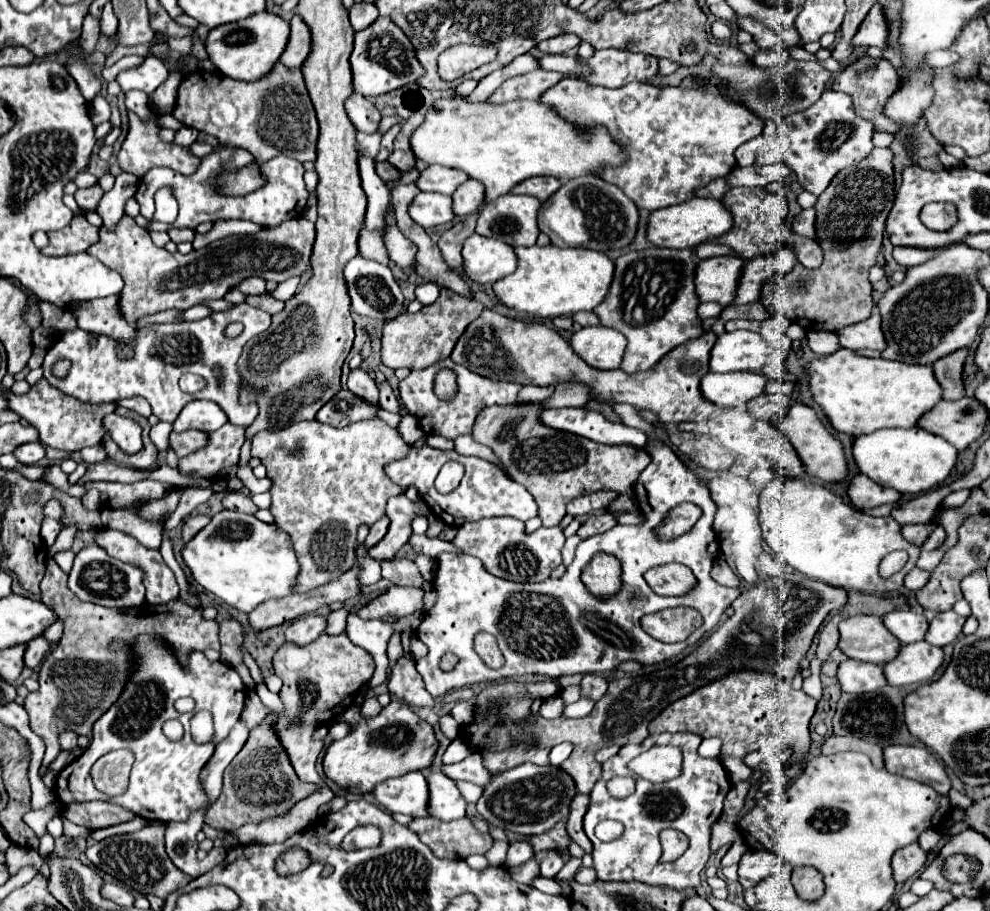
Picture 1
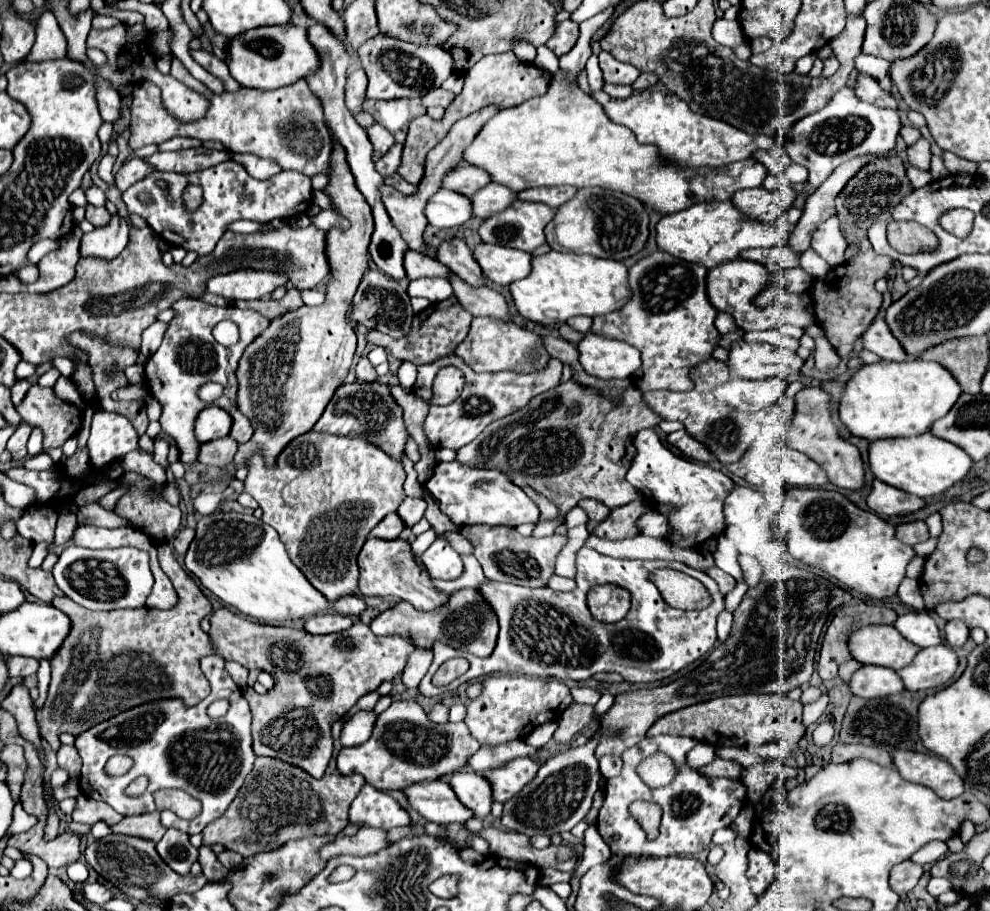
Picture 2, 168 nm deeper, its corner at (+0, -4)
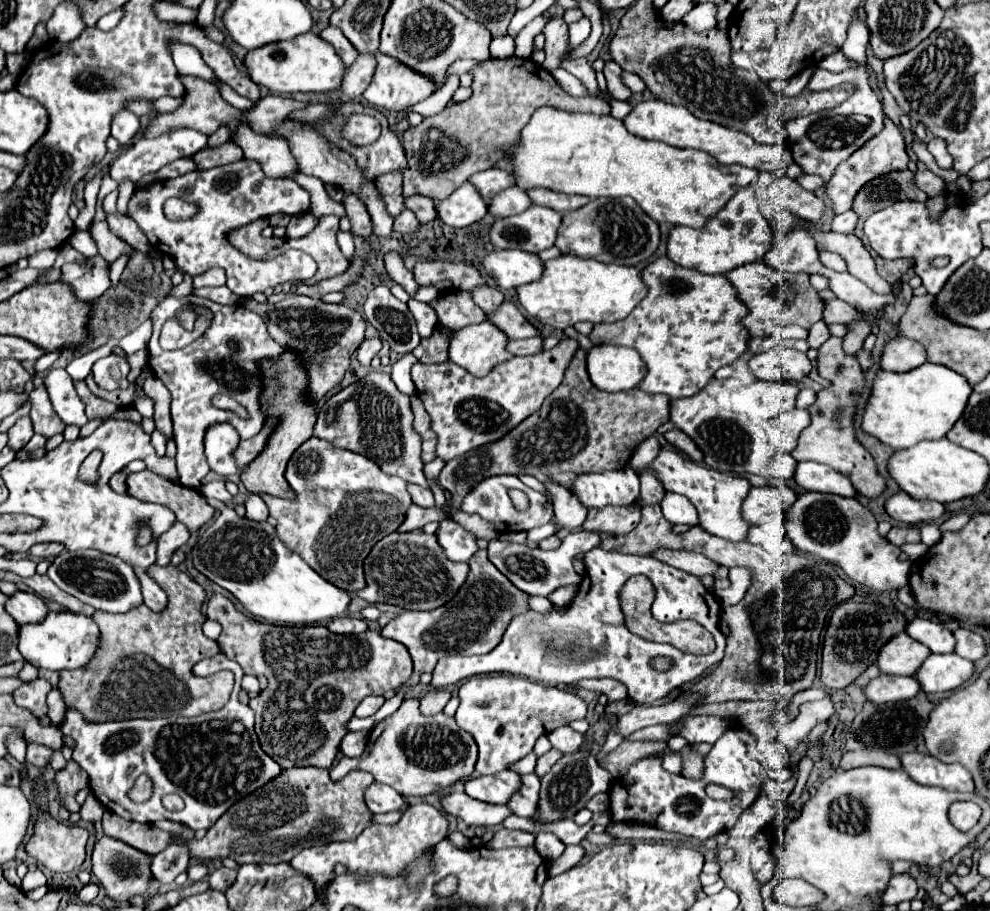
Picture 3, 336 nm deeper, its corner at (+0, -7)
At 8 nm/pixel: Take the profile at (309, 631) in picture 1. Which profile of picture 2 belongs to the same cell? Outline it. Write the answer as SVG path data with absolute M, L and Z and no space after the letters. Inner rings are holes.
M325 613L325 615L315 615L305 619L303 629L311 635L327 635L327 633L337 633L337 631L345 631L351 627L351 619L339 613Z

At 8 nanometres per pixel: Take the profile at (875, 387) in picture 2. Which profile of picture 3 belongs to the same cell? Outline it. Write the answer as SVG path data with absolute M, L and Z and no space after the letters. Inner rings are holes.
M927 362L905 374L883 370L875 378L861 426L867 434L877 436L893 450L915 446L921 440L937 440L953 428L955 420L959 420L971 392L973 388L969 382L943 364Z

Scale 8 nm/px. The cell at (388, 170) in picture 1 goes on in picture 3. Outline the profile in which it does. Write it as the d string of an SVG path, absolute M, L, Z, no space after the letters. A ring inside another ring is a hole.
M411 196L411 198L405 198L405 206L407 206L409 210L413 210L415 216L417 216L423 224L427 224L427 222L431 222L431 220L437 218L437 208L435 208L435 204L433 204L431 198Z

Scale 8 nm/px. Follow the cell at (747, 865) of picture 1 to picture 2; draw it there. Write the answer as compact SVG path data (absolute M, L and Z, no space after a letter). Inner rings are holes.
M761 849L749 851L747 879L749 879L749 887L755 895L761 895L769 887L769 883L773 881L773 871L775 871L775 863L765 851L761 851Z

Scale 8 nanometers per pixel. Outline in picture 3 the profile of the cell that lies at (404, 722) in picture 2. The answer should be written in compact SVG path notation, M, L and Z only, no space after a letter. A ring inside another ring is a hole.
M405 698L401 708L377 724L371 730L371 740L365 752L357 758L341 758L337 766L331 768L329 776L341 780L351 770L365 770L373 774L375 782L395 788L401 796L427 796L439 792L463 778L469 778L475 770L477 748L469 732L463 732L455 718L439 712L435 716L423 716L419 712L419 700Z

